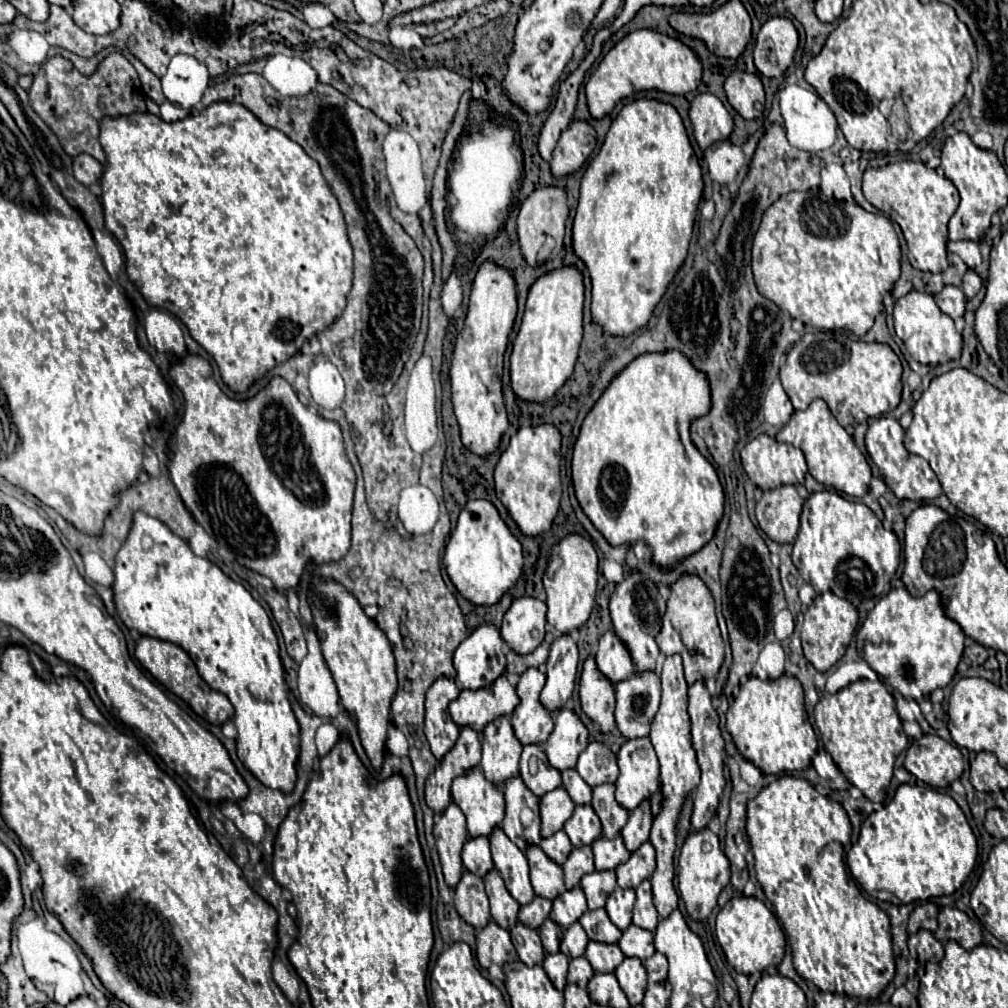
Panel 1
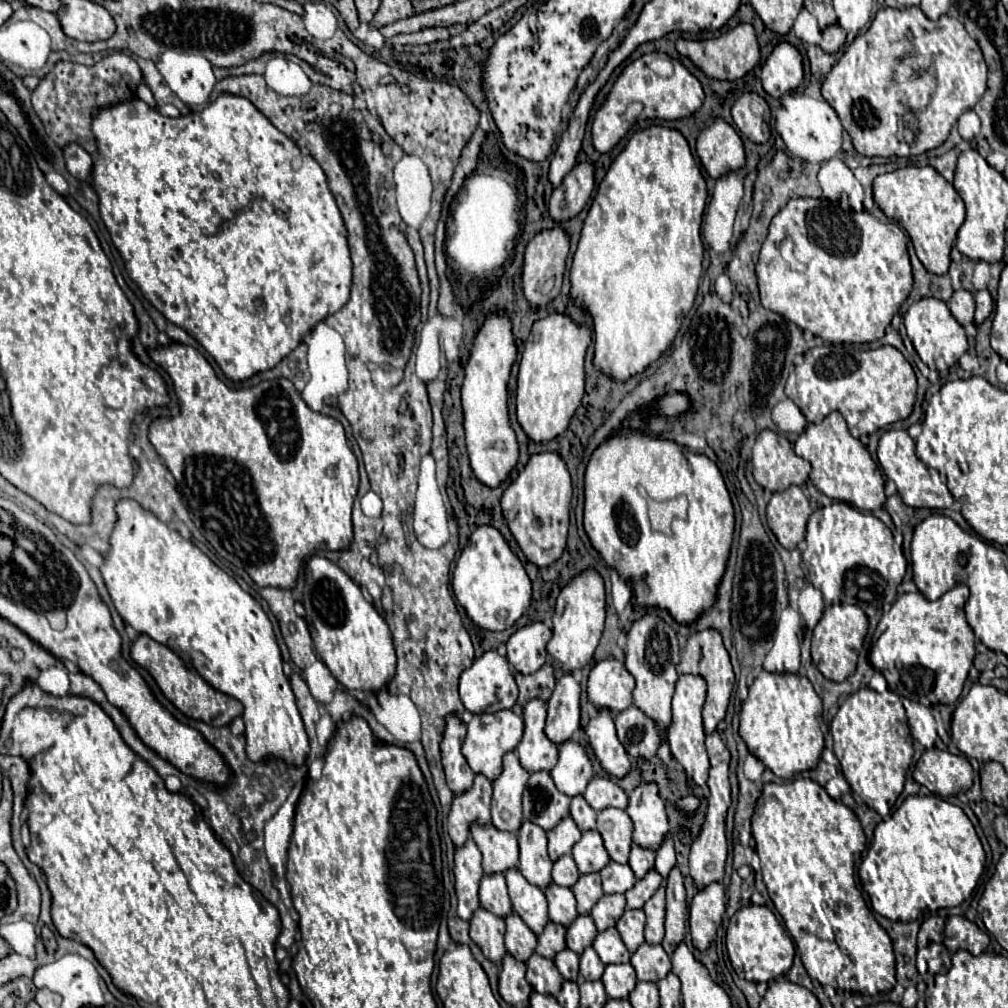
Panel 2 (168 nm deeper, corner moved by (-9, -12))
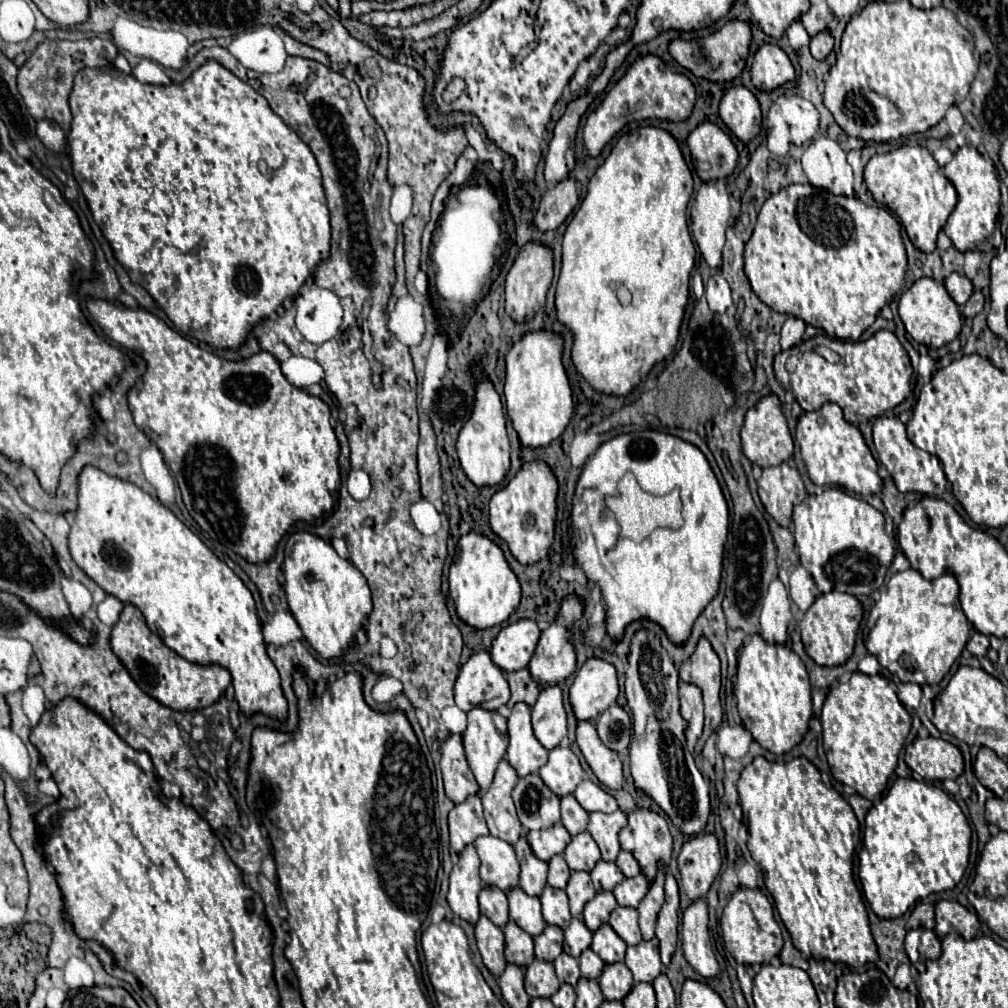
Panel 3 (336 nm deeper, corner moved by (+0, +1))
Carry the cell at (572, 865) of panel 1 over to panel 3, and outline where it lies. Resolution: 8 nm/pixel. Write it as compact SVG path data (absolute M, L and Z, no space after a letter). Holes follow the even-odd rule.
M572 872L566 884L566 894L570 898L570 912L572 916L582 916L582 908L588 900L594 898L596 890L592 888L590 872Z

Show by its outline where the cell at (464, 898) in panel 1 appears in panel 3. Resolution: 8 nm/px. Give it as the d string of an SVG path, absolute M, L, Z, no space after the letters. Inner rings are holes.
M480 916L480 920L476 922L474 928L476 928L476 942L478 942L478 950L482 954L482 960L484 960L486 968L498 978L506 966L502 928L492 924L492 920L488 920L486 916Z

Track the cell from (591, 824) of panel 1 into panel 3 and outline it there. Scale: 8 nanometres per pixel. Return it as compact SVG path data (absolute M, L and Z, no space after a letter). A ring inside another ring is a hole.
M580 832L570 840L570 844L562 852L562 856L564 856L566 864L570 866L570 870L590 872L594 868L594 864L600 860L600 850L588 832Z

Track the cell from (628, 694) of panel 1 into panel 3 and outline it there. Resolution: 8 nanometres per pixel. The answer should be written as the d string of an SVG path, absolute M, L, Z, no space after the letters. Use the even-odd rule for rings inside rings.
M612 704L612 708L604 710L602 716L596 720L596 730L598 730L600 740L608 748L620 752L630 744L632 718L628 716L628 712L622 706Z

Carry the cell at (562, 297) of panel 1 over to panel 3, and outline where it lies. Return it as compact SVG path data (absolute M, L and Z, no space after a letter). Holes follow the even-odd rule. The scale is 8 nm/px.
M548 330L526 332L506 354L506 410L524 446L548 446L556 440L572 418L572 390L562 366L564 336Z

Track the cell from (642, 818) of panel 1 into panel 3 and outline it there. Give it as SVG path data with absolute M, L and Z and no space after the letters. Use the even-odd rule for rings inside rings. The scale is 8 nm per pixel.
M620 852L618 858L616 858L616 864L618 868L624 872L624 876L632 878L632 876L638 876L640 874L640 864L636 864L636 858L632 856L632 852Z

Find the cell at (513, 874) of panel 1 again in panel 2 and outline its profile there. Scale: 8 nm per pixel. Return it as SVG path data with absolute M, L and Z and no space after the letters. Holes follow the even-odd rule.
M511 869L509 873L505 873L505 879L507 879L513 911L527 923L527 927L535 935L541 935L545 925L549 923L545 893L533 885L529 885L529 881L525 881L525 877L521 877L519 869Z

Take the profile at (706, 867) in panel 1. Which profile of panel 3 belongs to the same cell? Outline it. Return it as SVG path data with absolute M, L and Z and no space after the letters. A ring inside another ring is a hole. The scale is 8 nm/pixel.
M706 898L694 900L682 912L682 948L690 966L704 978L718 974L718 962L714 958L708 936L708 902Z

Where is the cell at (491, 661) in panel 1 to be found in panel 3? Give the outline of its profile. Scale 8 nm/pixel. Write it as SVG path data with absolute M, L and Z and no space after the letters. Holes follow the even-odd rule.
M488 652L472 654L466 664L460 666L454 684L456 706L464 712L474 706L486 710L498 710L510 698L510 688L504 672L492 662Z

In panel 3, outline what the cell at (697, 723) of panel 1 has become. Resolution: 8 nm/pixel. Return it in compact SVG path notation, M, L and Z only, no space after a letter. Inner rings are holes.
M698 834L690 838L678 854L678 868L688 898L696 900L706 896L720 872L718 838L714 834Z

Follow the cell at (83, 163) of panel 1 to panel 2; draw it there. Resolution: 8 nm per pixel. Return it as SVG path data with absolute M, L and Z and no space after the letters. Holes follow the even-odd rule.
M69 143L67 147L63 147L63 159L65 159L65 163L67 163L67 171L69 171L75 179L83 181L83 179L87 179L87 175L91 173L93 157L91 157L85 149L81 149L77 143Z

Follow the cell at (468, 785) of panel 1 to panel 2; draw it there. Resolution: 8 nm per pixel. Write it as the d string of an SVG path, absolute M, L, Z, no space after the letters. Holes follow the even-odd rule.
M473 825L471 837L483 853L483 871L487 875L505 873L519 865L519 847L513 833L499 831L493 825Z

